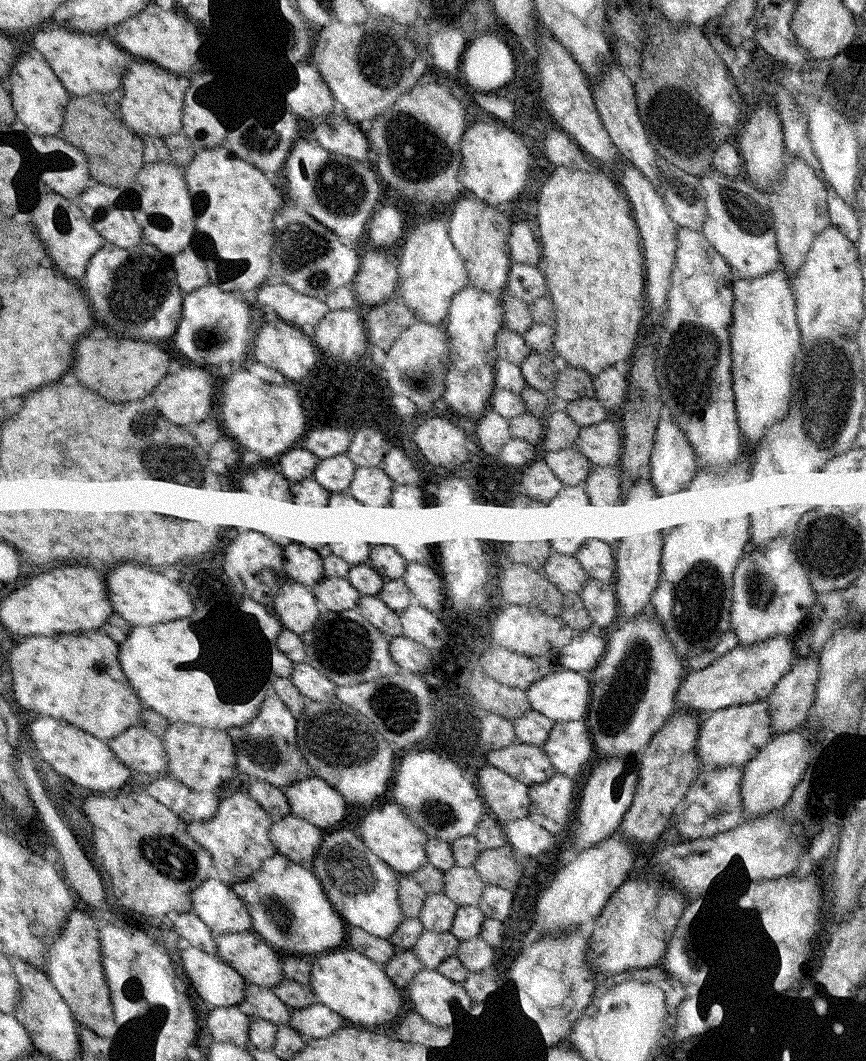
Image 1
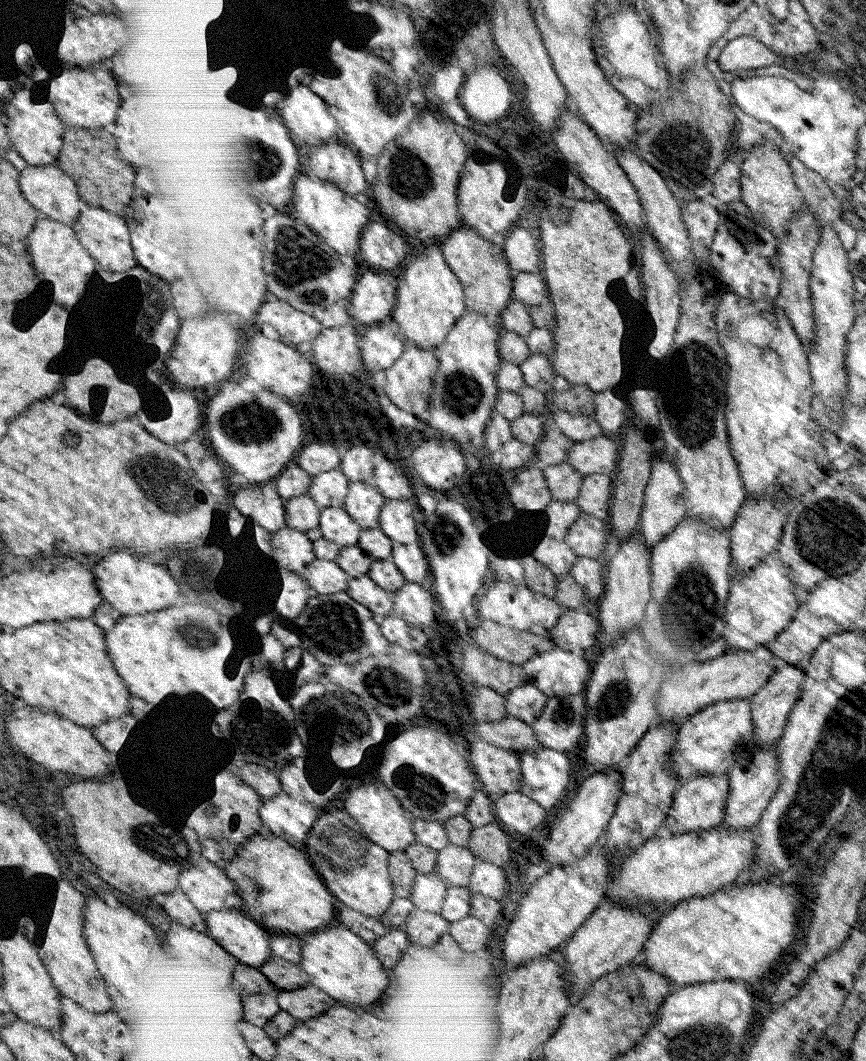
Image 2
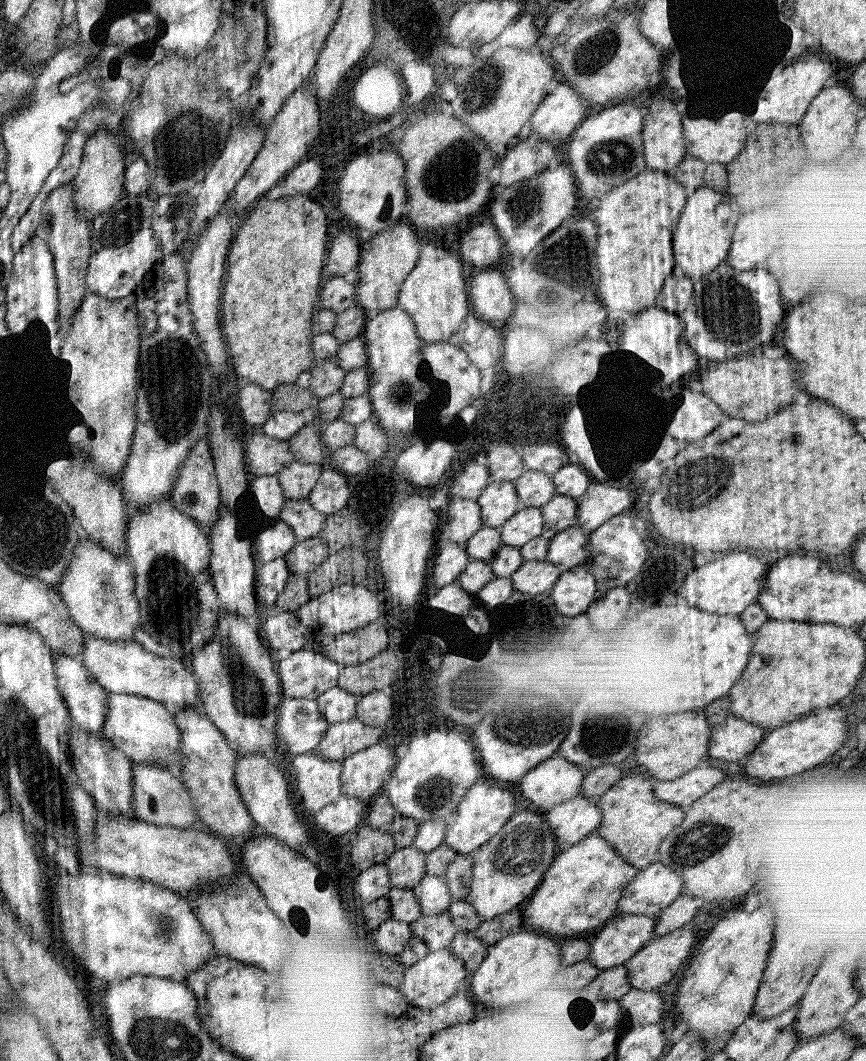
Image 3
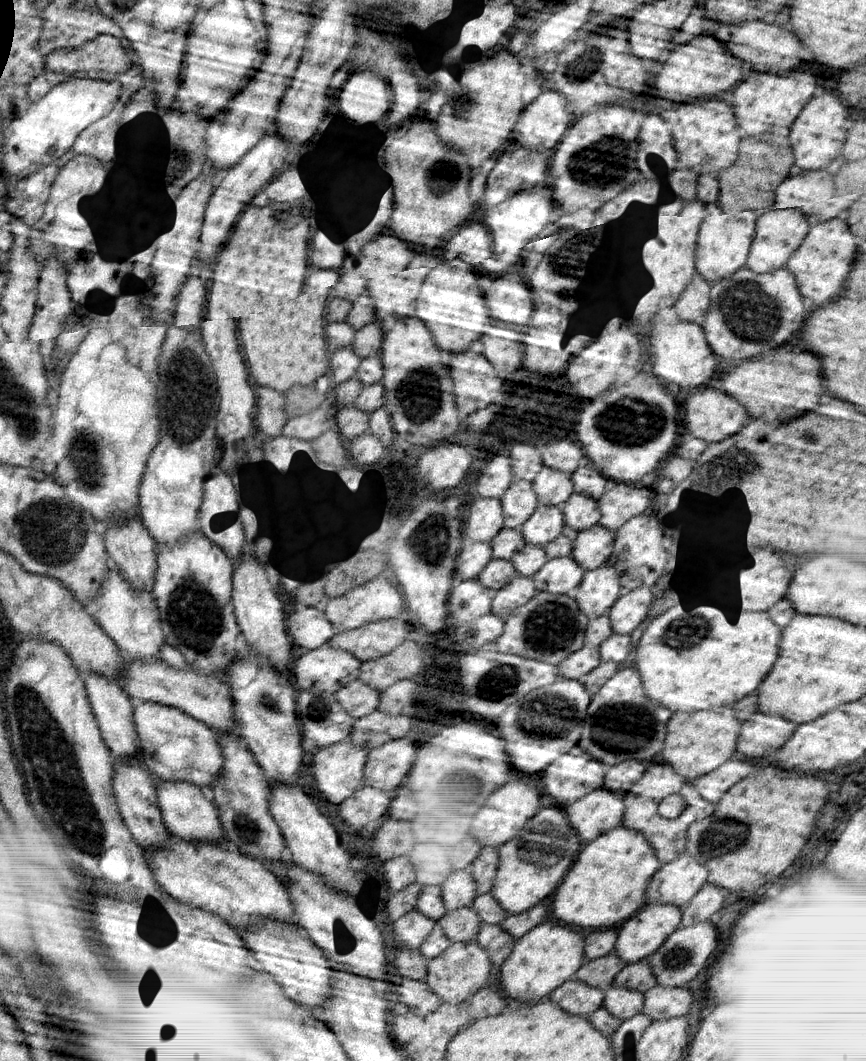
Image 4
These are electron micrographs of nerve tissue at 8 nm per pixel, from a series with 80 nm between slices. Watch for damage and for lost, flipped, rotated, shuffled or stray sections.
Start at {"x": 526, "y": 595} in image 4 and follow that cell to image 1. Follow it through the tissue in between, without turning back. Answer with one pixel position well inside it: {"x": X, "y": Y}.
{"x": 386, "y": 622}

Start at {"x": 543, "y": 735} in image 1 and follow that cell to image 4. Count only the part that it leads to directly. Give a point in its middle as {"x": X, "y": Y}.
{"x": 358, "y": 698}

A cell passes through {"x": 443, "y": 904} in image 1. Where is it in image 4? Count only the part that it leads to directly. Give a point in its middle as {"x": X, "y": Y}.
{"x": 459, "y": 891}

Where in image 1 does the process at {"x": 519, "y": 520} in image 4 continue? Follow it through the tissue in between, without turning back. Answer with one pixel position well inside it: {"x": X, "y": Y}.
{"x": 372, "y": 488}

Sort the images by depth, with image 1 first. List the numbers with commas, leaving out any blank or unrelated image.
1, 3, 2, 4

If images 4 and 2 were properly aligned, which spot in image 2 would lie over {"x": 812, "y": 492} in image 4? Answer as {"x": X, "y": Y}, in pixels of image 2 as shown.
{"x": 68, "y": 494}

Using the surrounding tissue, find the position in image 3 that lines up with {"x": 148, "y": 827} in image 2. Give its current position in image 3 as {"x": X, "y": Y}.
{"x": 717, "y": 827}

